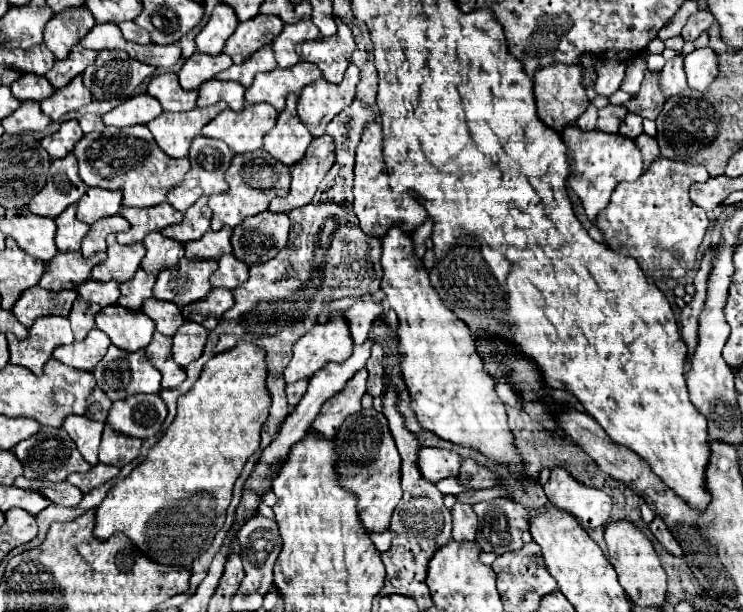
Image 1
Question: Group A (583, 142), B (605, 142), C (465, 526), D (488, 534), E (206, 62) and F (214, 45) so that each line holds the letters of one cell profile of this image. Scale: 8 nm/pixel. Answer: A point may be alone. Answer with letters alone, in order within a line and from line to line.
A B
C
D
E
F

